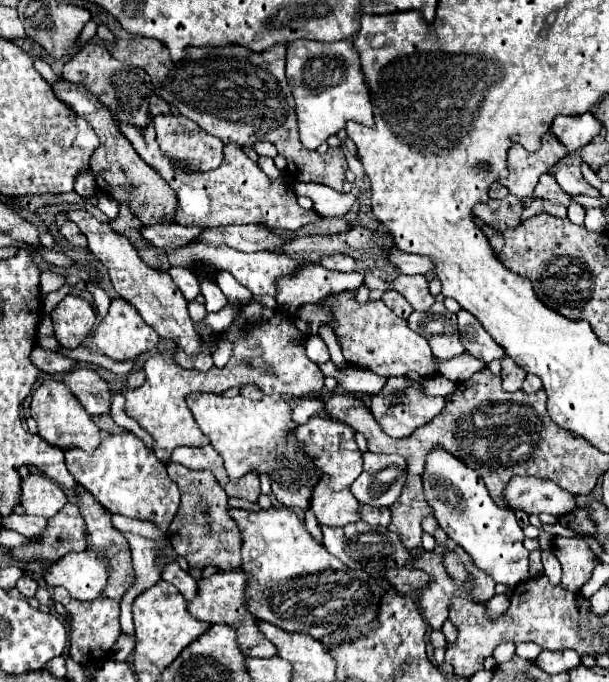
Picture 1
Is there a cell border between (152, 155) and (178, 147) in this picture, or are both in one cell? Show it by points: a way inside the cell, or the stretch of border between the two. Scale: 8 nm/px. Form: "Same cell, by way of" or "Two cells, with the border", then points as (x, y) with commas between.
Two cells, with the border (151, 118), (156, 131), (157, 141), (163, 153), (166, 153), (172, 160), (184, 164), (186, 168), (201, 171), (218, 169), (224, 157), (224, 145)

